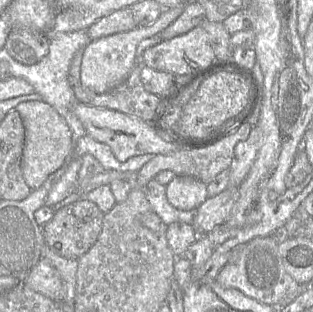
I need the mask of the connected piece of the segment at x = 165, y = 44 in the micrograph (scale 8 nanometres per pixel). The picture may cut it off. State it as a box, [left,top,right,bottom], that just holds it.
[140,25,217,75]

